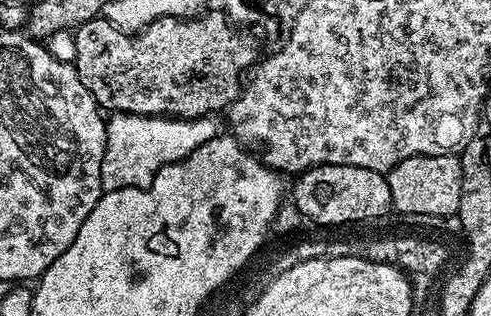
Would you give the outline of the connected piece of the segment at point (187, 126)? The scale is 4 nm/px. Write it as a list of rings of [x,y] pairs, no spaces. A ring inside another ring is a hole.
[[[113,112],[105,124],[105,155],[101,165],[102,191],[121,190],[125,186],[149,187],[158,170],[187,157],[195,148],[218,137],[218,119],[171,118],[147,114],[122,114]]]

